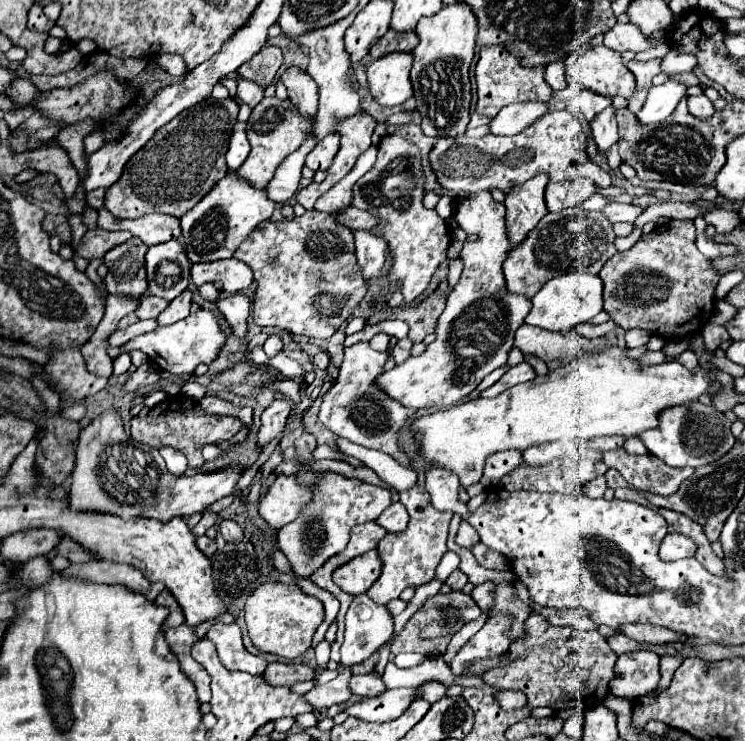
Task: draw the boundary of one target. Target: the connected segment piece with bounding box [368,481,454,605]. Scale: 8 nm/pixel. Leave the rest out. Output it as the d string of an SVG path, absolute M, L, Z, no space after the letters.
M420 481L412 489L406 489L400 493L400 503L406 507L406 511L410 515L408 527L398 535L388 533L378 543L378 553L384 561L384 567L382 567L382 575L378 577L378 581L368 589L368 597L380 605L386 605L388 601L396 599L406 587L416 589L416 587L432 581L436 575L438 563L442 561L444 553L448 551L446 537L448 537L448 525L450 525L450 519L454 513L434 509L430 503L430 495Z

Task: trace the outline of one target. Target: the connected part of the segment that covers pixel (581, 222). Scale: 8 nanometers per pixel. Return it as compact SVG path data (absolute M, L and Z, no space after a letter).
M584 207L548 213L536 229L530 231L530 237L526 237L526 241L506 257L504 277L508 291L532 299L534 293L538 293L538 289L552 277L572 271L600 273L602 265L614 255L614 231L600 211L590 211L590 217L582 217L580 209Z

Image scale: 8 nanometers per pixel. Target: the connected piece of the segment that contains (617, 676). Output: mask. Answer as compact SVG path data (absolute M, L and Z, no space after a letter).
M652 651L618 655L614 665L614 677L610 681L610 693L628 699L648 695L656 689L660 681L658 661L658 655Z

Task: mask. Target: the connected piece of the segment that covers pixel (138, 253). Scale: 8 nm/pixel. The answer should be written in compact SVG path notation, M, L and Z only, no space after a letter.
M134 237L126 245L114 247L104 255L104 263L108 267L106 275L106 289L112 295L134 295L140 297L146 293L146 269L144 269L144 255L146 245Z

